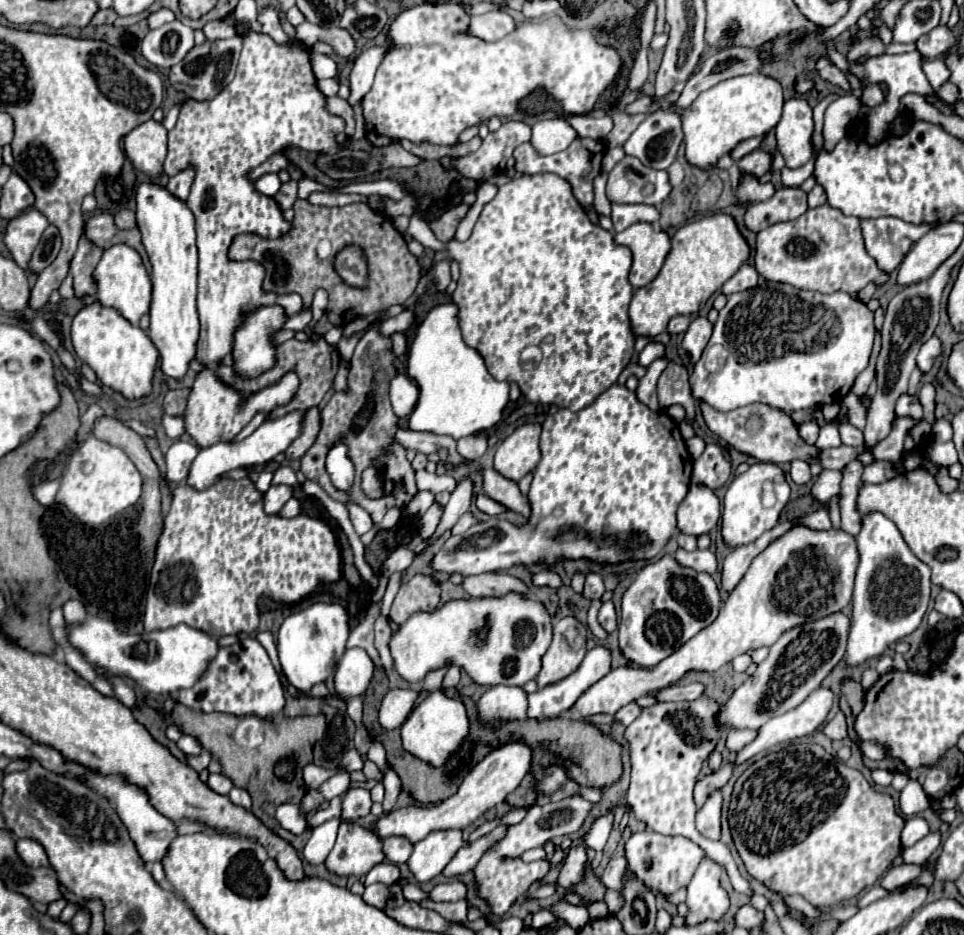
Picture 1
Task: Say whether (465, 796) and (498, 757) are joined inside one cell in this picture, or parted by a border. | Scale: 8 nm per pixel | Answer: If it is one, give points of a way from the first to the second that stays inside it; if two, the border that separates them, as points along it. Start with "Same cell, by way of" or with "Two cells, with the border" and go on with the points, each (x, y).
Same cell, by way of (479, 789)

